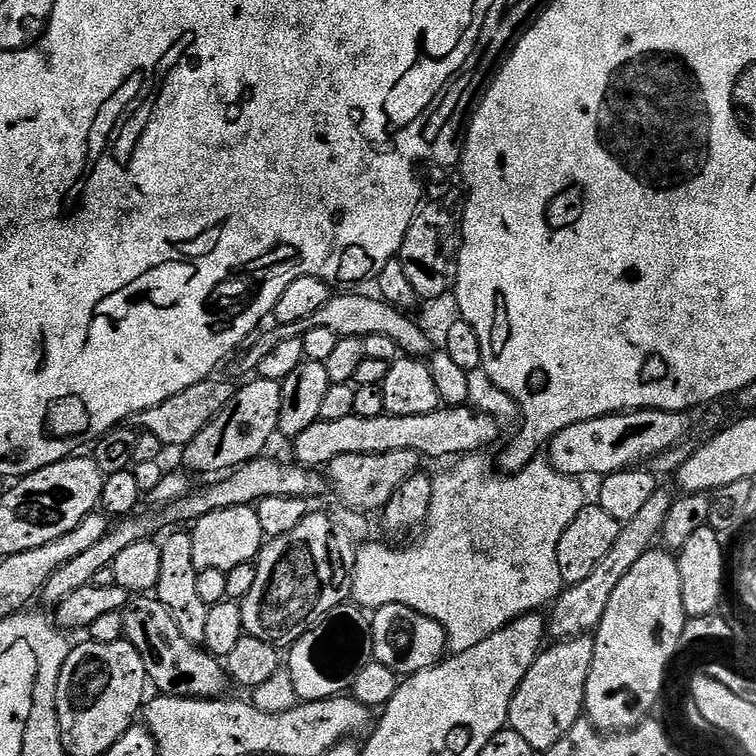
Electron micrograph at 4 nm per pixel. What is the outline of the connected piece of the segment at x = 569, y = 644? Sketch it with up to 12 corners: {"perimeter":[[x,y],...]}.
{"perimeter":[[595,639],[545,647],[507,727],[541,754],[582,719]]}

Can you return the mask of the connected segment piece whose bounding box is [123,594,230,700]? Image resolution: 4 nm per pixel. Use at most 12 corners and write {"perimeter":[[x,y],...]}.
{"perimeter":[[152,594],[124,607],[124,639],[161,696],[214,700],[221,661]]}

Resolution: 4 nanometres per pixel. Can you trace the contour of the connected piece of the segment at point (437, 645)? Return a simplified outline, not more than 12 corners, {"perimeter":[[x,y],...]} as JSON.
{"perimeter":[[404,605],[371,613],[372,655],[407,678],[445,659],[448,636]]}

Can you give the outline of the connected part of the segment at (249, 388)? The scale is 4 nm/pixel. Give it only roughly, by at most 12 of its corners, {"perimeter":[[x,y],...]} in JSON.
{"perimeter":[[256,378],[198,438],[189,473],[228,474],[265,455],[280,427],[281,381]]}

